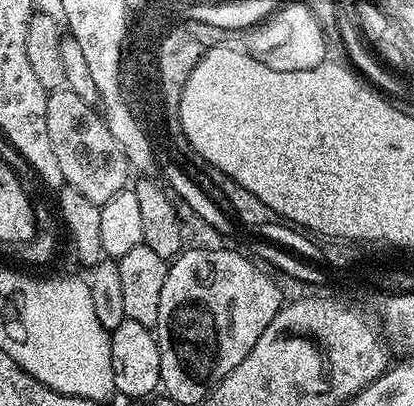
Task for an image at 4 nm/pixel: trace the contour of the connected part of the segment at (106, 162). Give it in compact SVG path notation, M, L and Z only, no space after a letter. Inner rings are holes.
M62 86L57 91L52 91L47 97L47 108L45 109L45 121L49 125L49 137L57 156L57 162L61 164L61 173L66 186L77 189L77 193L89 197L89 201L102 205L113 197L113 193L121 193L128 186L127 171L129 164L121 145L109 133L109 125L103 120L102 114L92 104L81 101L77 93L73 93Z

